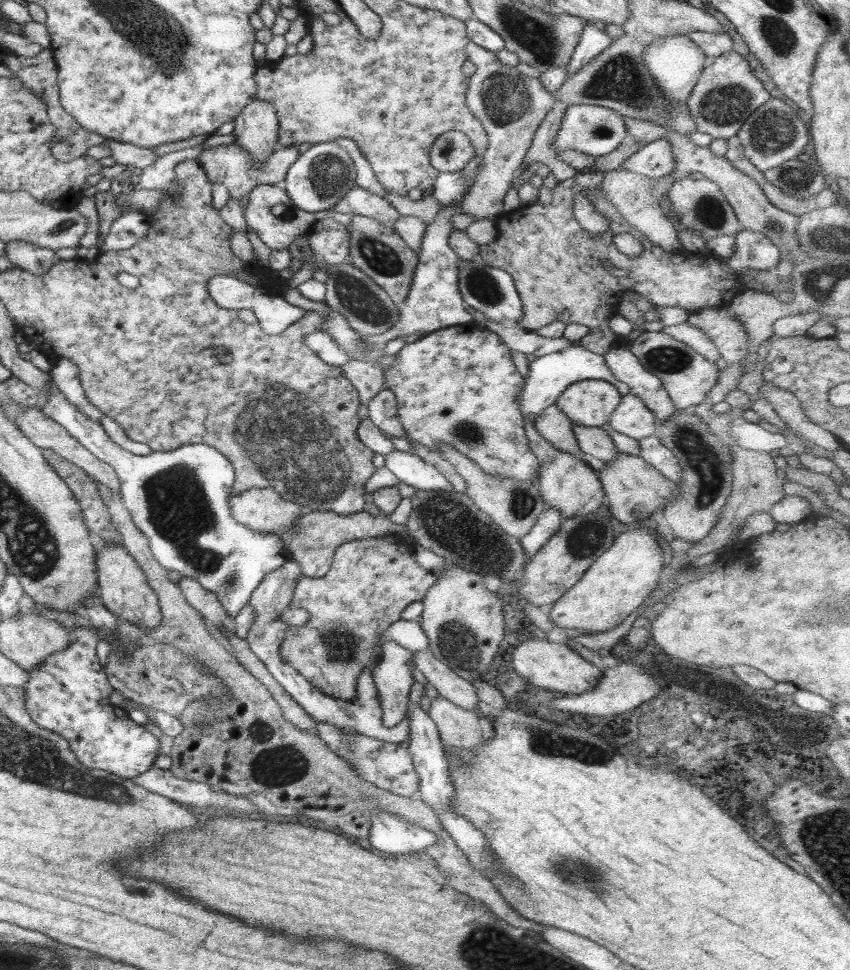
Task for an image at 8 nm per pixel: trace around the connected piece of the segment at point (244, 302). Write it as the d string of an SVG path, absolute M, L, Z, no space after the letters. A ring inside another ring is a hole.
M214 276L208 282L208 292L212 296L212 300L228 310L251 310L260 322L261 329L268 335L278 335L285 333L285 330L291 324L294 324L300 317L309 314L308 310L298 308L290 304L284 297L274 294L264 293L263 289L254 288L236 277L231 276Z

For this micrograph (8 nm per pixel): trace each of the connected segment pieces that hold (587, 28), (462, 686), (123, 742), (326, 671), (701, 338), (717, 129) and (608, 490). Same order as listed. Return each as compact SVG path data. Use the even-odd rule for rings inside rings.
M585 20L580 40L575 46L572 59L570 59L567 65L568 76L588 65L592 59L602 54L603 50L607 49L614 42L615 38L606 35L602 25Z
M413 651L413 663L446 700L469 711L478 712L479 698L475 686L461 678L430 651Z
M86 627L71 631L71 642L64 650L53 652L28 673L25 707L38 726L63 736L85 767L134 780L152 768L160 743L143 725L136 724L125 709L108 700L114 688L96 656L100 638L94 632L95 629Z
M393 538L348 540L336 548L331 570L324 577L300 576L288 608L306 610L309 619L304 626L287 628L285 640L280 647L282 660L320 692L345 701L356 696L357 680L362 672L368 668L372 670L381 660L381 634L401 618L402 611L408 604L421 602L428 589L437 581L434 573L416 563L414 544Z
M689 322L676 325L665 325L660 332L670 335L672 339L697 350L698 354L702 354L708 359L708 362L713 362L715 357L719 354L714 343L710 341L710 337L708 337L701 328L693 326L693 324L689 324Z
M732 50L726 55L710 59L696 87L692 90L686 108L699 132L711 135L713 139L730 139L744 125L756 109L772 99L762 82L752 74L746 59Z
M619 452L611 462L604 465L598 476L605 492L605 505L613 518L630 526L645 521L660 506L665 506L673 496L677 496L679 490L675 482L669 481L642 457L627 452Z

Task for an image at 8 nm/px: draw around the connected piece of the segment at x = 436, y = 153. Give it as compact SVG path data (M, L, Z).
M458 130L442 134L432 145L430 164L438 172L459 172L475 157L468 136Z

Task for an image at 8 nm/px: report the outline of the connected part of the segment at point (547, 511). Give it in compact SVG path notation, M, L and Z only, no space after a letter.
M546 505L536 519L536 524L529 530L529 534L520 539L524 553L530 557L538 553L552 535L556 534L564 518L557 508Z

